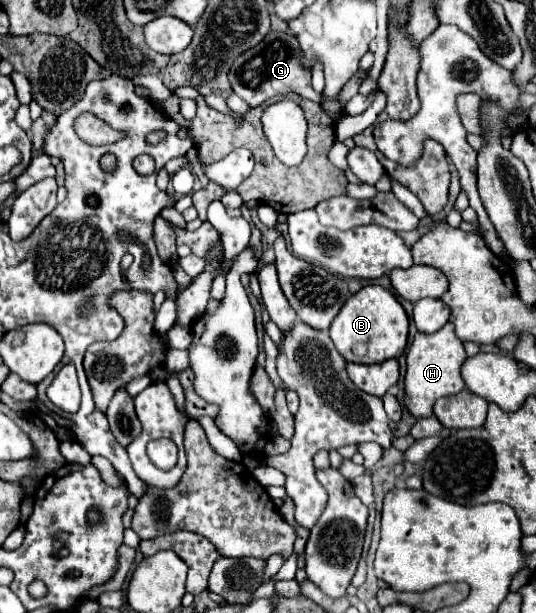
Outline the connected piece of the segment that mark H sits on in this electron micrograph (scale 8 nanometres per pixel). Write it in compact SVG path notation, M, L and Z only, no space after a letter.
M445 324L435 334L421 334L417 332L413 344L407 352L407 374L405 374L405 396L407 396L407 410L415 418L431 416L433 402L441 396L457 394L465 388L461 378L461 364L467 358L463 342L455 336L453 326Z

